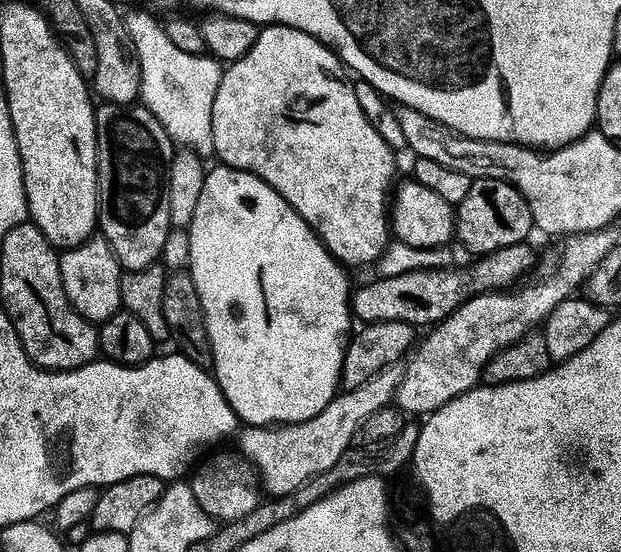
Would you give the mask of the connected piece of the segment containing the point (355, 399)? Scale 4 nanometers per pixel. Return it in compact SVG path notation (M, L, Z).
M402 364L390 365L385 371L369 379L369 383L361 383L361 387L340 392L329 403L329 407L321 411L321 415L308 421L300 421L298 425L244 428L237 437L238 452L255 466L262 488L266 492L268 489L272 498L295 493L317 475L325 475L325 471L334 467L341 455L352 449L363 432L364 423L373 419L377 411L388 408L394 402L395 392L403 382L404 372Z

